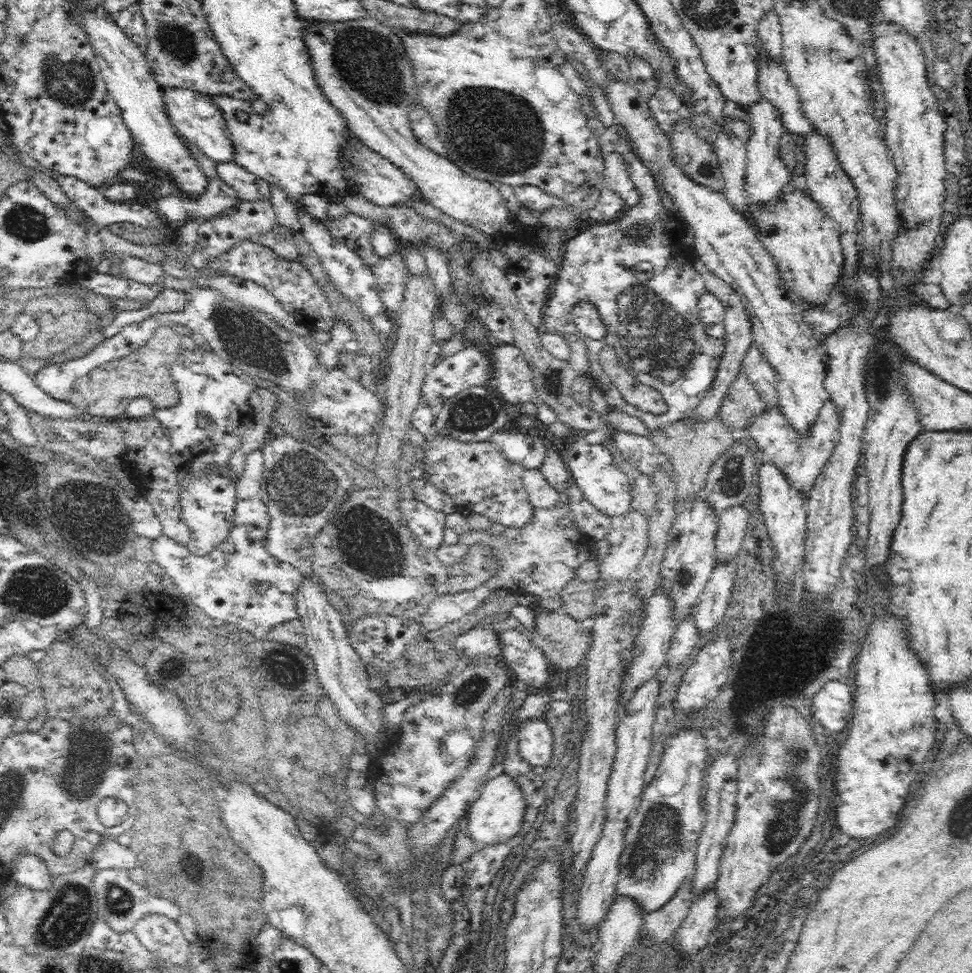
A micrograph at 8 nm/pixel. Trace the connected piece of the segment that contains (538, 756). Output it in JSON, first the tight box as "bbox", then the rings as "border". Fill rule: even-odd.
{"bbox":[518,718,554,767],"border":[[[539,718],[524,722],[518,729],[518,750],[522,758],[533,767],[546,766],[552,758],[554,735],[546,721]]]}

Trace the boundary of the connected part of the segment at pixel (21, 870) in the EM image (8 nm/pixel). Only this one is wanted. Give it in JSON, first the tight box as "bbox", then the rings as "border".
{"bbox":[10,853,52,890],"border":[[[23,853],[14,860],[10,880],[31,890],[50,890],[52,886],[52,877],[44,860],[30,853]]]}

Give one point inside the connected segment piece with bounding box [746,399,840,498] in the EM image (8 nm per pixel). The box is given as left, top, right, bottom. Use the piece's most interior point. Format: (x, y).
(801, 458)

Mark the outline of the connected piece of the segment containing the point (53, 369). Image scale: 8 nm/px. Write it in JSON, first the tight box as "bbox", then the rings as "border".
{"bbox":[36,357,82,400],"border":[[[69,357],[68,362],[52,364],[36,374],[36,384],[52,398],[69,400],[74,382],[82,376],[82,358]]]}

